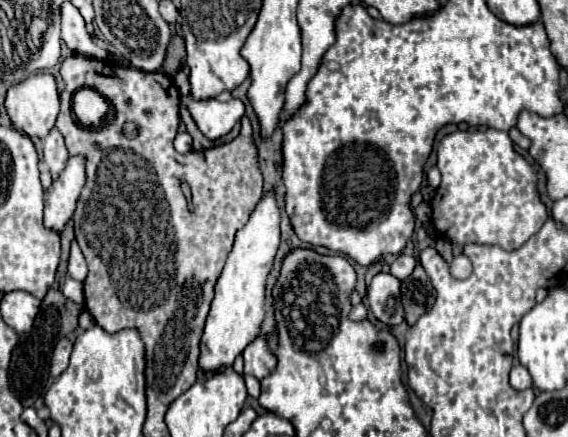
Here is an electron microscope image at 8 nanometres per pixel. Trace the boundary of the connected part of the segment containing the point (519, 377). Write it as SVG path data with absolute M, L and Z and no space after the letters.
M516 365L516 367L512 367L512 371L510 371L510 385L512 385L514 389L518 389L518 391L530 389L530 387L532 387L532 377L530 377L530 373L528 373L522 365Z

